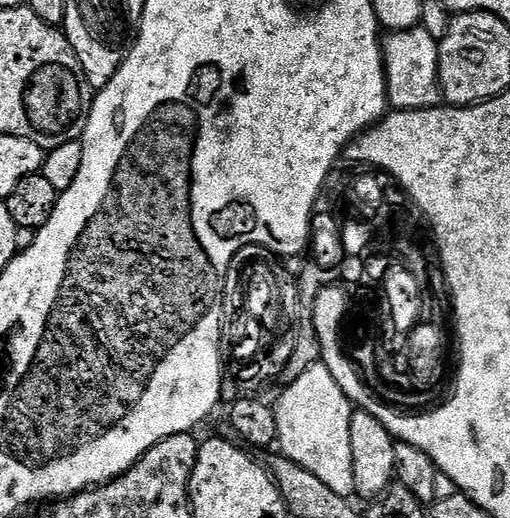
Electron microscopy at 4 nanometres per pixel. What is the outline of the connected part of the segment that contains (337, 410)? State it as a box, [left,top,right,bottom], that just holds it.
[274,364,356,495]

